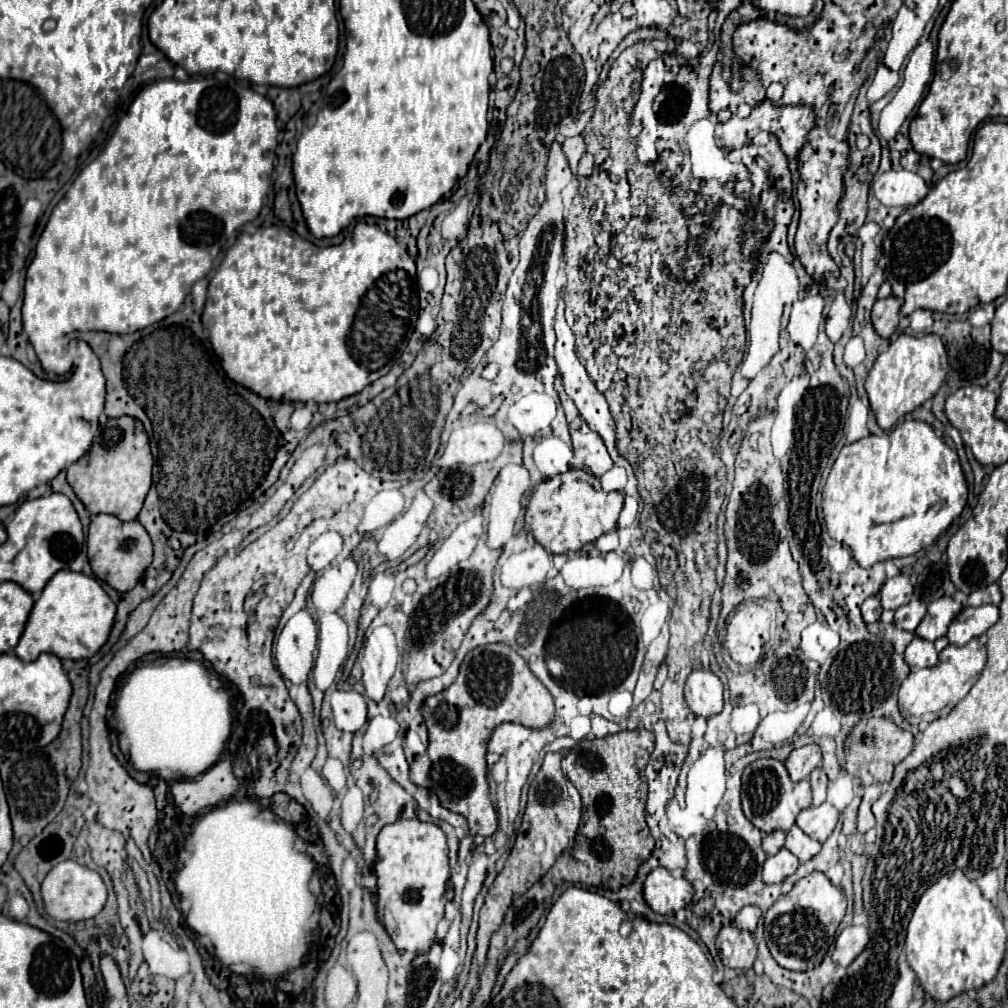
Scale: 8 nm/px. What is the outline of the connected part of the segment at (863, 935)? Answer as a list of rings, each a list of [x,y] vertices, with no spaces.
[[[851,925],[847,929],[841,931],[841,935],[835,939],[835,951],[833,951],[833,959],[837,965],[851,965],[861,953],[863,949],[869,945],[871,937],[869,937],[869,929],[865,925]]]

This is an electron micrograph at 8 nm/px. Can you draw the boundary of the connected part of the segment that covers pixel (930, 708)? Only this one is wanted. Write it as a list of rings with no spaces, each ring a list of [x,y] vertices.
[[[971,639],[963,647],[947,645],[941,651],[941,661],[935,667],[911,671],[907,675],[907,679],[901,683],[899,711],[901,711],[903,719],[911,725],[919,725],[921,721],[931,723],[931,721],[947,715],[947,713],[939,713],[939,711],[955,707],[955,703],[959,703],[969,693],[969,689],[979,679],[979,675],[985,667],[985,661],[987,661],[987,651],[985,651],[985,645],[979,639]]]

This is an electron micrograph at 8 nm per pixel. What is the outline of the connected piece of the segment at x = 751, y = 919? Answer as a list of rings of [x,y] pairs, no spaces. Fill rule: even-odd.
[[[751,905],[751,907],[743,907],[743,909],[739,911],[739,915],[735,917],[733,925],[735,925],[735,927],[739,927],[739,929],[743,929],[743,931],[753,933],[753,931],[757,929],[759,919],[761,919],[761,909]]]

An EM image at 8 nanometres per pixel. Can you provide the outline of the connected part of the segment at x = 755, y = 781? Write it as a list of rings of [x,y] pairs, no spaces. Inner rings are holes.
[[[757,759],[743,771],[743,789],[741,789],[743,813],[745,817],[763,833],[789,831],[795,825],[797,815],[803,809],[811,807],[811,785],[809,781],[793,783],[785,765],[777,759]]]

